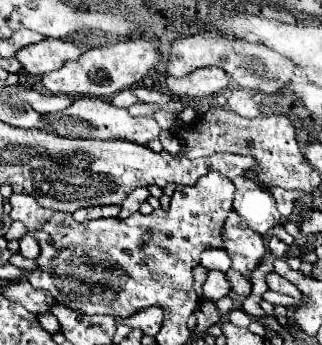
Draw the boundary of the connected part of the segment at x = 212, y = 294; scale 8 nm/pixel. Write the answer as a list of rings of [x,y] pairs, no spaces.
[[[209,271],[207,281],[203,285],[203,293],[205,293],[205,299],[211,299],[211,301],[219,301],[221,297],[229,295],[231,283],[227,275],[223,271]]]

